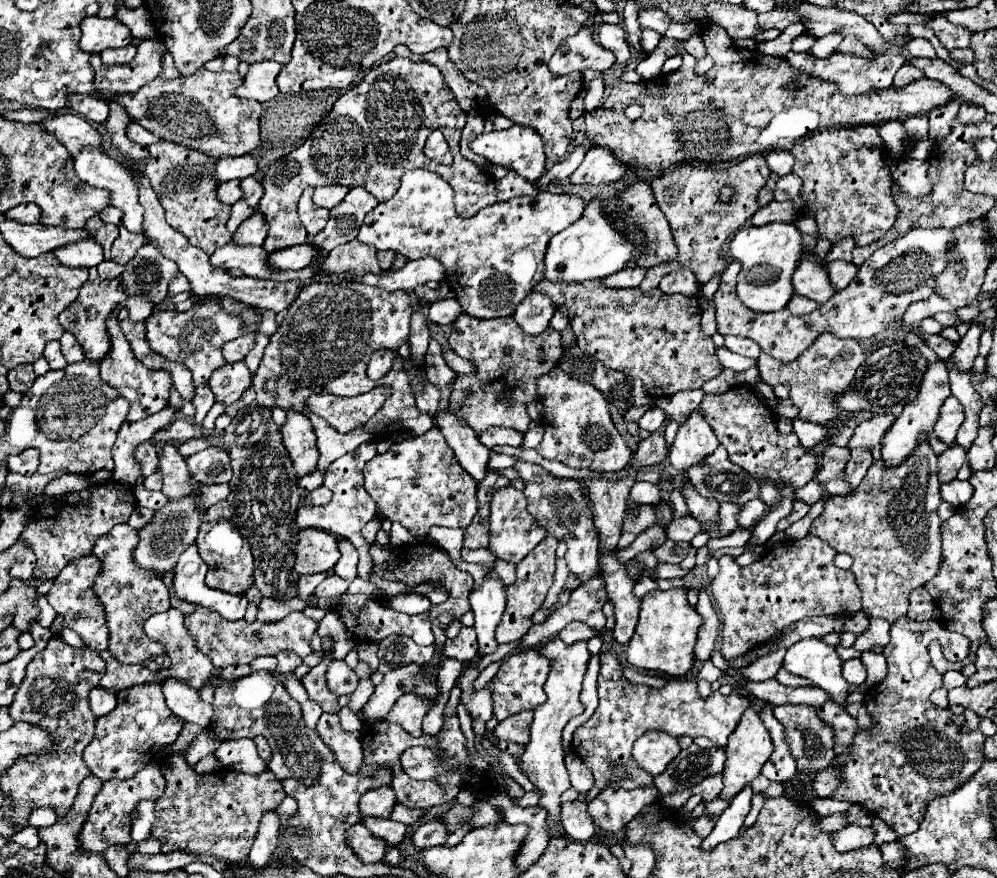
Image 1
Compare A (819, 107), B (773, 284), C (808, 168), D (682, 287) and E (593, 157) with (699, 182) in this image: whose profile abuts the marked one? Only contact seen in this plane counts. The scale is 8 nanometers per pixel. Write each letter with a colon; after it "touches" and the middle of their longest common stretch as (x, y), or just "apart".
A: touches (739, 161)
B: touches (734, 233)
C: apart
D: touches (692, 272)
E: apart

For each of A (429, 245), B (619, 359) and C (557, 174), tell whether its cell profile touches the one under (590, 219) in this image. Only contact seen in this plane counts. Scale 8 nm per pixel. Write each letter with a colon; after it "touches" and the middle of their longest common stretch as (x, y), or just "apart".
A: touches (553, 236)
B: touches (572, 281)
C: apart

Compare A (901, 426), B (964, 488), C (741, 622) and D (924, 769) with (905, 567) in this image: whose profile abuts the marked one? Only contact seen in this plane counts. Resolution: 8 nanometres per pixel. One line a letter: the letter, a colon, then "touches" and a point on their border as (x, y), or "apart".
A: touches (904, 459)
B: touches (940, 493)
C: touches (858, 587)
D: touches (898, 618)

